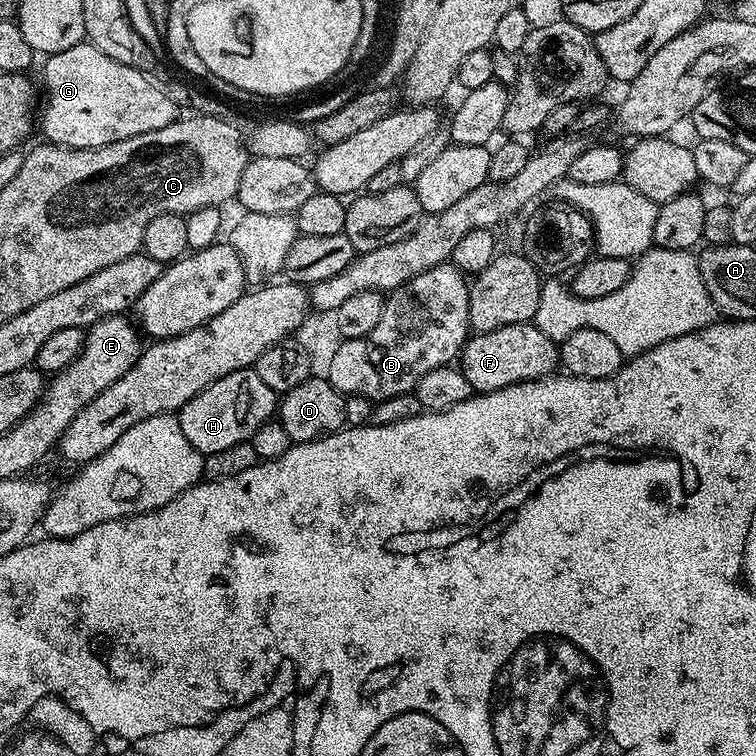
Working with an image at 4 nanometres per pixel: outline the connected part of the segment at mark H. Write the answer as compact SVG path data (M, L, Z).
M243 368L206 386L206 390L202 390L180 407L178 415L182 434L190 438L190 446L209 456L218 450L226 450L229 446L251 441L254 430L273 419L277 408L278 394L270 390L270 386L266 386L266 382L262 382L262 378L258 378L252 368Z

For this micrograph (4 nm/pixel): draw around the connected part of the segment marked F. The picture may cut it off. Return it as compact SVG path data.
M535 323L511 324L498 330L469 335L460 349L458 367L466 374L473 393L493 392L524 380L538 380L553 375L558 368L558 344L547 331L535 328Z

